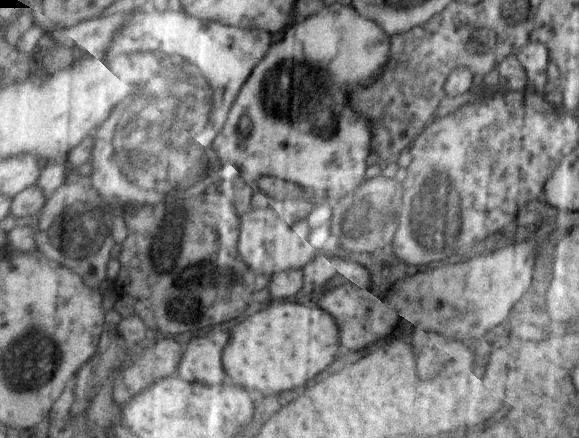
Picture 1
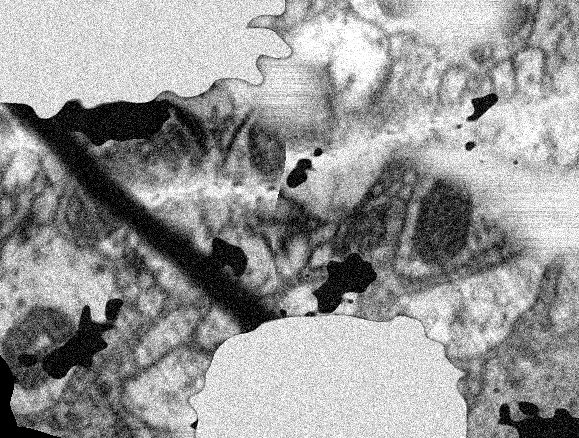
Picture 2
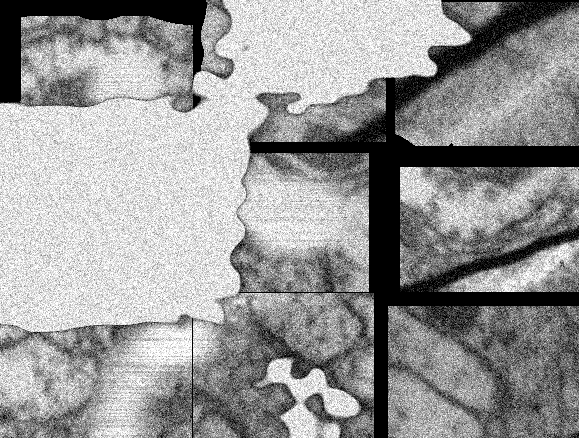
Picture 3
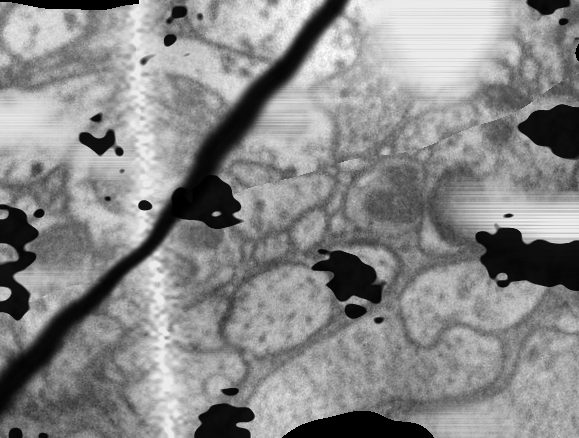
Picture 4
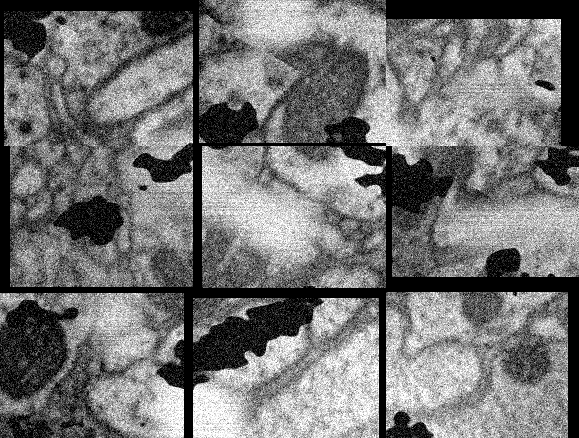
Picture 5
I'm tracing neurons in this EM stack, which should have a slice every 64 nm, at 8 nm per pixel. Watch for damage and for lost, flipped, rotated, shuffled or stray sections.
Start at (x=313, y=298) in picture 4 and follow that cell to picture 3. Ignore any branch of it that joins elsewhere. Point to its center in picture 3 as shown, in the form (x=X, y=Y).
(x=304, y=311)

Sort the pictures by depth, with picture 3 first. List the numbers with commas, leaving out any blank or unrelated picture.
3, 5, 2, 1, 4

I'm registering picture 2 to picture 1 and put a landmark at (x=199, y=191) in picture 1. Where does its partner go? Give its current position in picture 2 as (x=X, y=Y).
(x=178, y=210)

